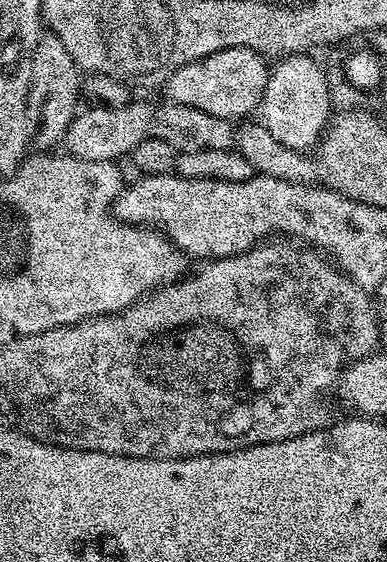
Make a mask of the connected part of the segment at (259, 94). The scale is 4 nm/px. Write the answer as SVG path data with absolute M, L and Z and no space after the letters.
M249 48L218 50L179 68L162 91L171 103L194 106L194 110L206 110L206 114L214 114L214 118L240 122L261 107L270 75L269 65L264 64L267 64L265 57Z

